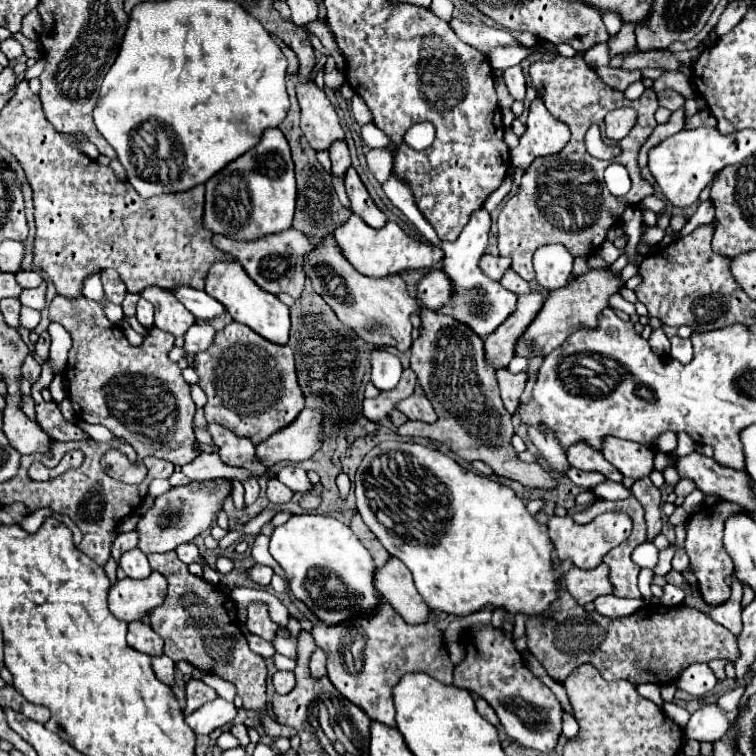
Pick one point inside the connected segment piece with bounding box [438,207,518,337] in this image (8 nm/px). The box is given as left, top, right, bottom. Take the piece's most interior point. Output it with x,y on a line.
482,303

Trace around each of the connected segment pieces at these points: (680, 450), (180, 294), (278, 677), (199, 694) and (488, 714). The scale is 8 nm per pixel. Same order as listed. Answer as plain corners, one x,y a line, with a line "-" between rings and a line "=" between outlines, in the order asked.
678,433
678,447
676,447
676,455
678,457
682,457
682,455
688,455
688,453
692,453
696,449
696,443
694,443
694,439
688,435
688,433
=
176,287
174,293
176,293
176,299
186,309
190,309
190,313
196,319
214,319
218,315
228,313
226,307
218,299
210,297
206,291
198,291
198,289
192,289
192,287
=
276,671
272,677
272,683
274,683
276,693
290,693
294,689
296,679
292,671
=
190,679
186,685
186,707
184,707
184,715
190,715
192,711
196,711
198,707
202,707
204,703
216,699
218,695
204,685
200,679
=
478,699
478,701
476,701
476,709
478,709
478,713
480,713
482,717
486,717
494,727
500,727
500,721
498,721
494,709
492,709
484,699

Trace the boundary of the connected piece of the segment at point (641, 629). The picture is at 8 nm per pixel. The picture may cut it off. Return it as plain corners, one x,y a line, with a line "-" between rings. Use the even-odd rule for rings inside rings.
558,583
558,597
552,603
552,615
550,617
530,617
526,621
526,637
528,637
528,649
538,657
538,661
546,667
548,675
556,681
564,681
570,671
582,663
592,663
598,667
600,675
604,679
628,679
634,685
640,683
656,683
664,685
670,681
676,681
678,675
692,663
712,661
712,659
730,659
734,661
738,657
738,643
736,637
720,623
716,623
708,613
704,613
698,607
688,605
644,605
640,611
628,615
628,617
604,617
594,611
594,621
590,613
586,613
584,607
580,607
570,593
564,589
564,583

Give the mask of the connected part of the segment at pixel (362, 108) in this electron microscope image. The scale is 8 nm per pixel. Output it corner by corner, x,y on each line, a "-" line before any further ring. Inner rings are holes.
354,95
352,101
352,113
354,113
354,119
358,121
358,125
366,125
366,123
372,123
372,115
370,115
370,109
368,105
364,103
364,99
360,95

